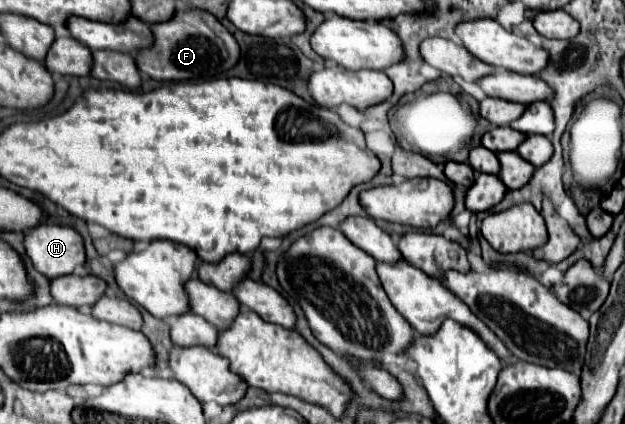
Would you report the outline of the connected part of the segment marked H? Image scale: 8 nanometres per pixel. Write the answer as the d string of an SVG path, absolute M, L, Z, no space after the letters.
M40 224L26 232L24 246L34 268L46 278L74 274L86 264L84 238L70 226Z

